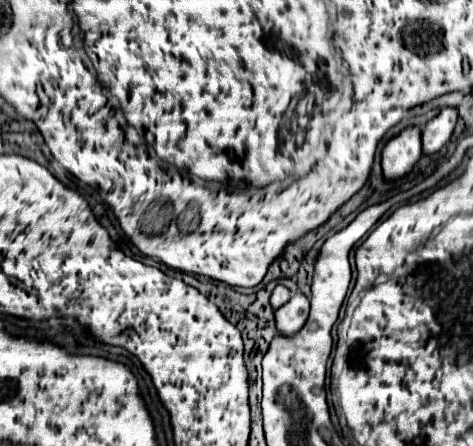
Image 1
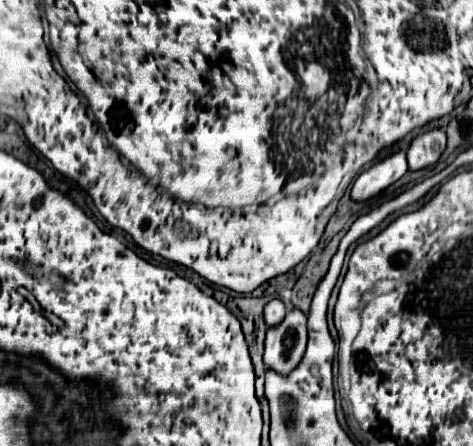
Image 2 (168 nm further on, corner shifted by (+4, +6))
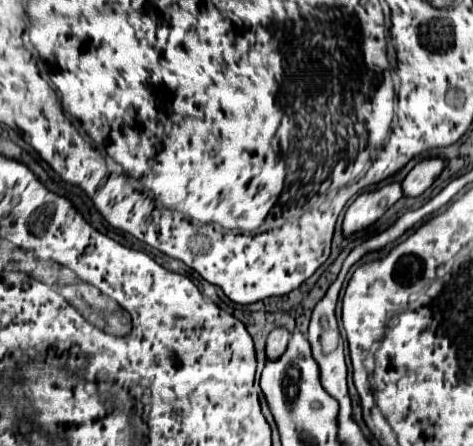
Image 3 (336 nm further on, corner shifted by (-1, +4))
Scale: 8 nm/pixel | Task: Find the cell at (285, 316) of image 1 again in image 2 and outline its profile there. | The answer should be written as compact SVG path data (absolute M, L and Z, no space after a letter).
M295 306L287 312L283 322L267 328L265 338L265 366L287 374L299 364L307 344L307 316Z

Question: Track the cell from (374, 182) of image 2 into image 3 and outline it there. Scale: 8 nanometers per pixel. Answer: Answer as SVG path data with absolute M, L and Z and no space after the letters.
M398 182L360 194L352 202L352 206L346 210L346 216L342 222L342 236L350 238L358 232L368 230L378 218L382 218L386 214L386 210L394 202L400 200L400 196L402 196L402 188Z

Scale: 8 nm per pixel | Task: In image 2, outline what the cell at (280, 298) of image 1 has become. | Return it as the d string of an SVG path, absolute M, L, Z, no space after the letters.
M273 298L271 302L267 302L267 306L265 306L265 322L267 322L267 326L273 326L273 324L279 324L283 318L285 318L285 304L283 304L283 300L279 300L279 298Z

